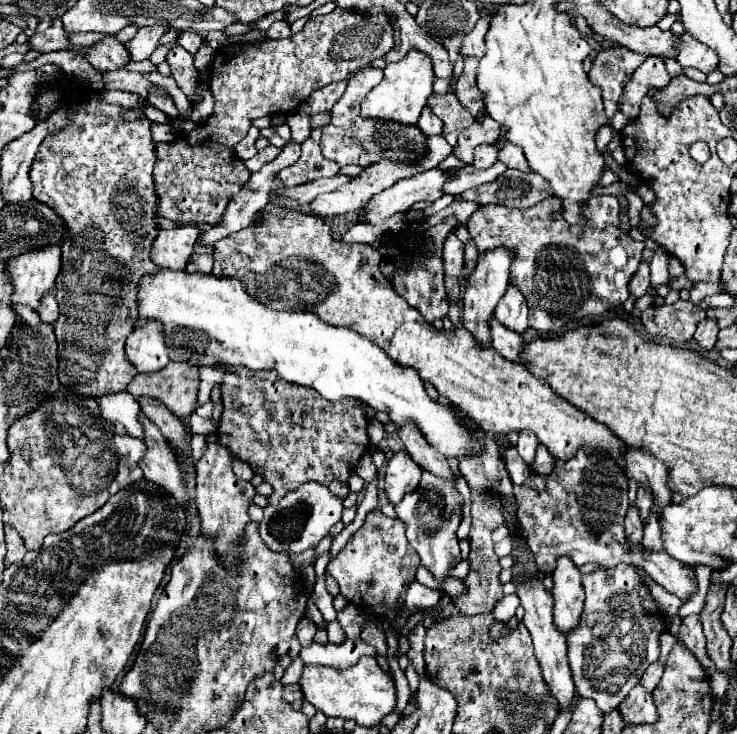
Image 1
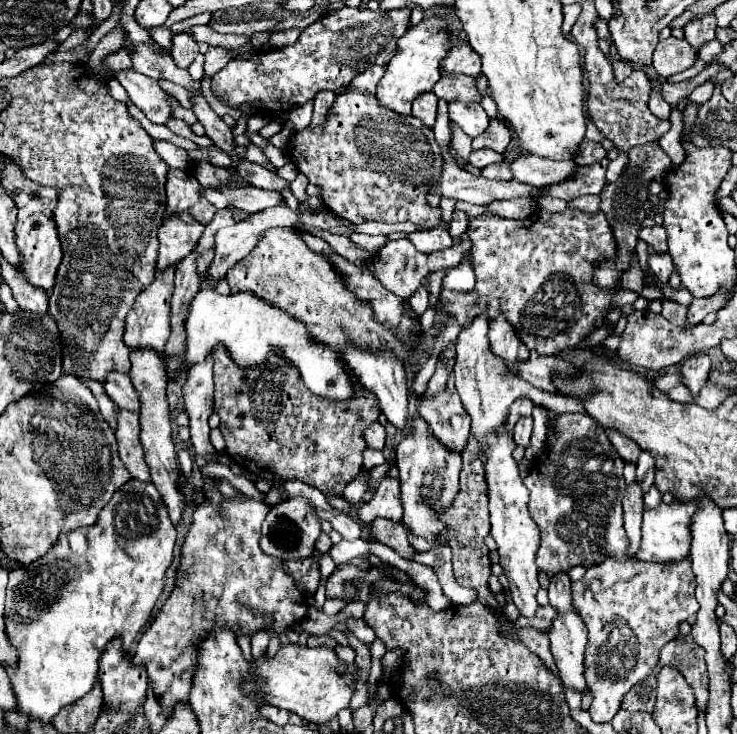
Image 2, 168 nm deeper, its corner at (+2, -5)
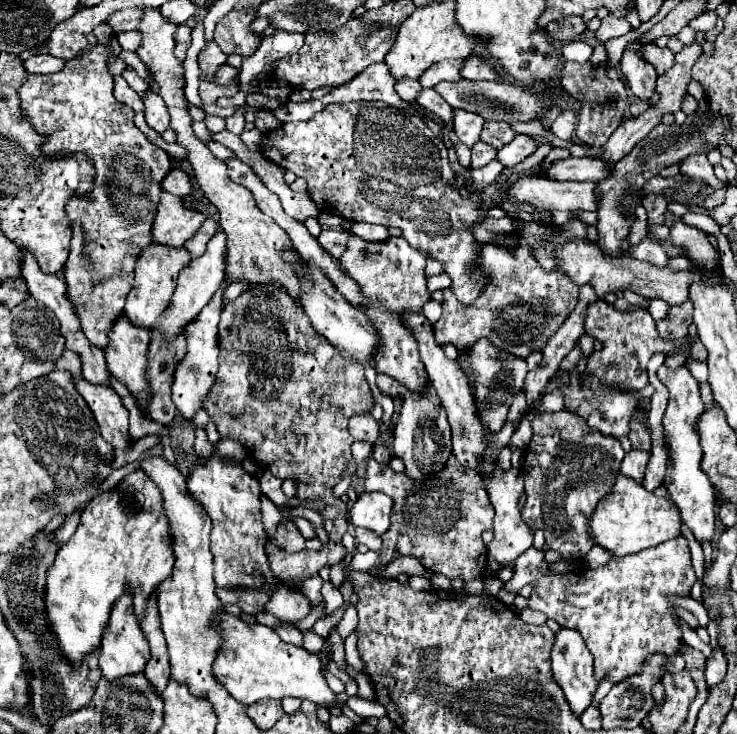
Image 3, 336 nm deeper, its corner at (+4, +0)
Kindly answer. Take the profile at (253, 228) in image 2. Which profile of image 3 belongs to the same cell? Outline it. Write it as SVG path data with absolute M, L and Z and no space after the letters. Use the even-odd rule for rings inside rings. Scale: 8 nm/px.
M218 232L208 242L206 252L200 258L192 258L192 262L178 274L178 284L172 294L172 300L170 300L168 308L162 312L162 316L158 318L158 322L152 326L152 330L160 330L160 334L166 340L174 340L182 332L182 328L188 322L192 322L192 318L196 318L196 314L200 314L200 310L210 302L212 294L218 290L220 282L224 280L224 268L226 268L224 254L226 254L224 232Z

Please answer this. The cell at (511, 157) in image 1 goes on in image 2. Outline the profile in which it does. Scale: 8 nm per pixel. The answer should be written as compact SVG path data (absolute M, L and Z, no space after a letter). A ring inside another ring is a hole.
M520 155L510 163L510 171L516 181L544 187L566 179L576 171L576 163L550 163L550 159L538 159L534 155Z

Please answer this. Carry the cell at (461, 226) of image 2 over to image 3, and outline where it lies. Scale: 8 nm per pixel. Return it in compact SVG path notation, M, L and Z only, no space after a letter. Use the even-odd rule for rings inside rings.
M494 158L488 166L484 166L484 168L480 168L480 170L472 170L472 178L474 178L474 184L470 186L470 192L476 192L476 190L486 190L494 180L496 180L496 176L500 174L504 170L504 166L502 166L502 162L498 160L498 158Z

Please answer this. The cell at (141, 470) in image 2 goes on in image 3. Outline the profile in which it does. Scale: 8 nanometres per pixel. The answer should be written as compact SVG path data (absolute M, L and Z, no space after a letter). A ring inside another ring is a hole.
M72 376L72 380L74 380L74 388L78 390L78 394L86 400L88 408L92 410L104 440L110 442L114 448L126 450L128 448L128 410L124 408L122 398L110 386L96 386L96 384L90 384L84 378L76 378L76 376Z

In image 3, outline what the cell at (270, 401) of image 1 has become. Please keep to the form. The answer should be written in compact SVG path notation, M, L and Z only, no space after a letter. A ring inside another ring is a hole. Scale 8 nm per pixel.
M264 282L264 284L256 284L256 286L248 286L236 300L230 300L226 302L224 310L222 310L222 320L218 324L218 346L220 346L220 368L218 368L218 376L216 376L216 382L212 384L212 390L208 392L208 396L204 398L204 410L208 412L208 416L212 418L212 422L216 424L218 432L222 438L232 438L232 440L240 440L248 454L252 456L252 460L256 460L262 468L270 470L276 478L280 480L286 480L286 478L292 478L296 482L296 498L300 502L316 502L316 500L324 500L326 502L326 508L320 510L322 518L324 518L324 530L328 532L329 542L326 543L323 549L317 552L328 552L334 556L332 564L326 564L329 566L335 565L344 559L346 554L344 547L339 545L342 541L344 532L348 530L348 514L346 514L346 504L342 500L336 500L332 496L332 488L340 482L340 476L344 472L344 466L346 462L352 458L350 454L350 446L352 446L352 436L348 434L348 420L352 418L352 414L358 414L358 412L370 412L372 404L374 404L374 398L372 398L372 392L368 388L368 382L364 378L364 370L362 370L362 364L356 362L350 354L344 354L340 352L338 348L334 348L332 344L326 346L326 338L316 334L316 330L312 330L312 324L308 322L308 316L304 314L302 306L298 302L294 302L286 288L280 284L280 282ZM322 344L322 360L316 358L316 352Z

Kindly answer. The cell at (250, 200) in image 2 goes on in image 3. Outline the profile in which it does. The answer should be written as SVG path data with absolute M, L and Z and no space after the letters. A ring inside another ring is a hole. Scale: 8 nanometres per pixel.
M172 168L168 172L168 178L162 180L162 188L176 196L186 196L186 194L194 192L194 188L190 184L190 176L186 172L182 172L180 168Z

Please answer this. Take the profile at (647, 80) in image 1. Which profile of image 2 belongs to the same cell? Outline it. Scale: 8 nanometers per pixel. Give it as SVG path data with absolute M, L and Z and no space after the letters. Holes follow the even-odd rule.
M658 79L650 81L652 93L650 93L650 111L656 113L658 117L668 117L670 115L670 105L662 97L662 83Z

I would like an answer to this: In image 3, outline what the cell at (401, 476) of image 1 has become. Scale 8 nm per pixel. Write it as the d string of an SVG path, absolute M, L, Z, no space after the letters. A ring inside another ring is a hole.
M360 494L350 508L350 522L382 536L390 528L392 500L384 494Z

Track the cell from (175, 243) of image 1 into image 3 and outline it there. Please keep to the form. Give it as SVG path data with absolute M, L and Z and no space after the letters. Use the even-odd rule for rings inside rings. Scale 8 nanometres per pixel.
M162 194L152 224L152 242L180 248L188 238L192 238L204 220L206 216L196 208L184 206L182 198Z

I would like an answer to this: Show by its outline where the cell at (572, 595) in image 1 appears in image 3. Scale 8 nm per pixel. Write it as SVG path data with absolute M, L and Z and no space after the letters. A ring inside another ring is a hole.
M560 630L556 634L556 644L552 650L552 676L554 676L556 684L564 690L570 710L576 716L580 716L592 704L592 696L598 688L598 682L592 672L592 654L584 646L584 642L580 642L580 634L576 634L574 630Z

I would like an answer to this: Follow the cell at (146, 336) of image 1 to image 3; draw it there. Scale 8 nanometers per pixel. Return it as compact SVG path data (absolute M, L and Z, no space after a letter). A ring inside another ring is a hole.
M148 244L138 260L136 260L136 270L134 270L134 286L126 296L126 306L124 312L128 318L136 324L152 328L156 318L164 312L164 306L168 306L172 290L176 288L176 278L184 266L188 266L192 256L188 254L186 248L174 248L174 246L164 246L164 244Z

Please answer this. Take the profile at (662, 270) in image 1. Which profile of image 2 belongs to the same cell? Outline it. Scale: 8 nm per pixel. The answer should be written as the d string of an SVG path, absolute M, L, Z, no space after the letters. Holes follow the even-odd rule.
M622 289L612 298L612 308L614 309L614 307L622 307L626 304L633 304L638 298L640 298L638 293Z

